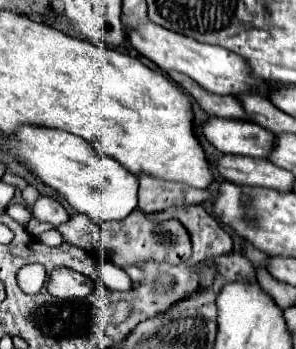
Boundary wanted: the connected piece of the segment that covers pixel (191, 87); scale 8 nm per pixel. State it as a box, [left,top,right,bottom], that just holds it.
[170,72,250,120]

